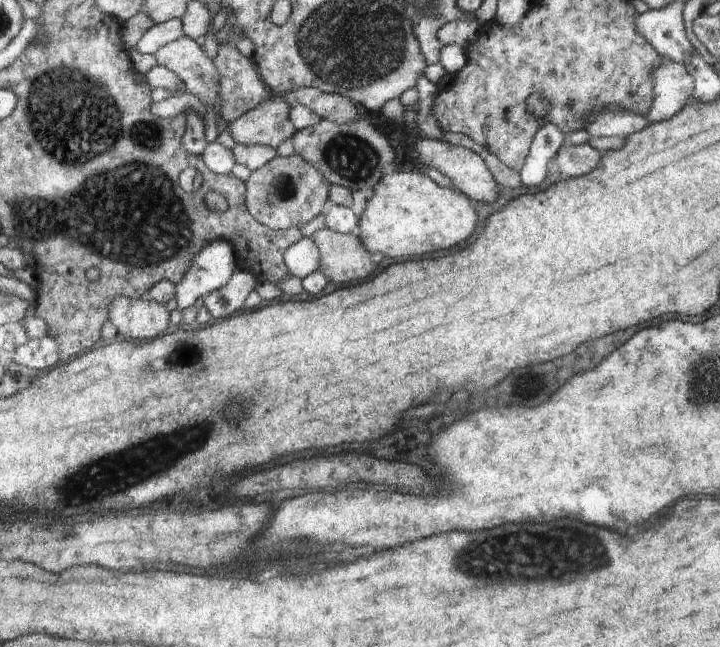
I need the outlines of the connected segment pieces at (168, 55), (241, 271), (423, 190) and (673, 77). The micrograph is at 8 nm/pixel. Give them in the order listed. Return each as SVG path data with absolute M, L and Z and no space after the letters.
M181 36L175 42L169 42L165 44L163 48L159 48L155 52L155 58L159 65L169 68L171 72L175 72L181 80L183 80L186 89L190 94L195 94L207 108L207 114L205 114L206 124L206 138L209 143L215 142L219 132L219 116L221 115L221 96L219 96L219 84L221 84L221 78L219 78L219 70L215 66L215 59L211 58L203 48L199 46L195 40L187 36Z
M235 268L233 278L223 288L204 297L204 306L213 319L229 318L245 308L245 300L251 292L256 291L257 284L253 272L245 268Z
M388 170L365 206L361 240L369 252L381 252L389 258L423 256L463 244L475 232L477 220L475 208L459 190L443 188L427 174Z
M667 59L661 66L651 70L651 106L646 118L651 122L669 120L683 108L685 100L691 98L693 93L693 80L685 72L683 65Z

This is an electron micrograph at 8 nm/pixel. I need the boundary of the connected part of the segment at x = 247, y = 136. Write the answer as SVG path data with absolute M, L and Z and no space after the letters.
M275 95L259 108L247 112L230 124L231 136L235 142L245 146L267 146L277 148L298 132L289 118L291 106Z

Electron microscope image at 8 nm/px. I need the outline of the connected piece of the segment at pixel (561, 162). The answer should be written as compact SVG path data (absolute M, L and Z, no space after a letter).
M566 139L556 152L554 166L559 166L563 176L581 176L595 168L595 164L601 158L601 152L589 146L589 144L570 144Z

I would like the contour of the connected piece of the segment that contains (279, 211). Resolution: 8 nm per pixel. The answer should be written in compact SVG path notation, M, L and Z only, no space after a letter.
M295 154L286 158L276 157L260 170L252 172L246 186L246 204L253 217L270 229L287 230L301 228L315 216L325 212L325 202L329 198L329 188L332 185L321 172L317 172L317 168Z

